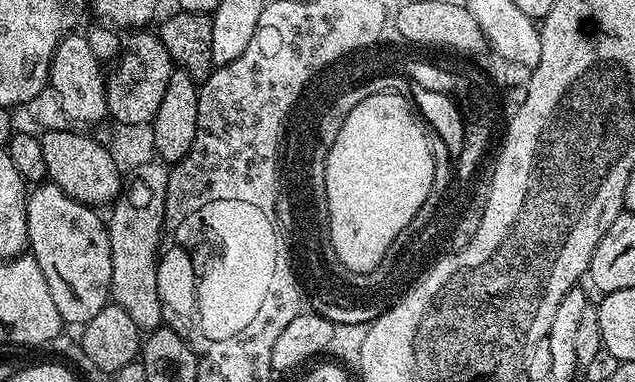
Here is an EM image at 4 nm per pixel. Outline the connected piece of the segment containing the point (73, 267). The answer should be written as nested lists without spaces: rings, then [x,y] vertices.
[[[51,182],[36,185],[27,196],[28,251],[39,270],[43,270],[47,290],[51,290],[51,298],[55,301],[55,310],[59,310],[66,325],[84,326],[111,300],[111,238],[106,221],[97,212],[100,211],[96,207],[63,194],[63,190]]]

